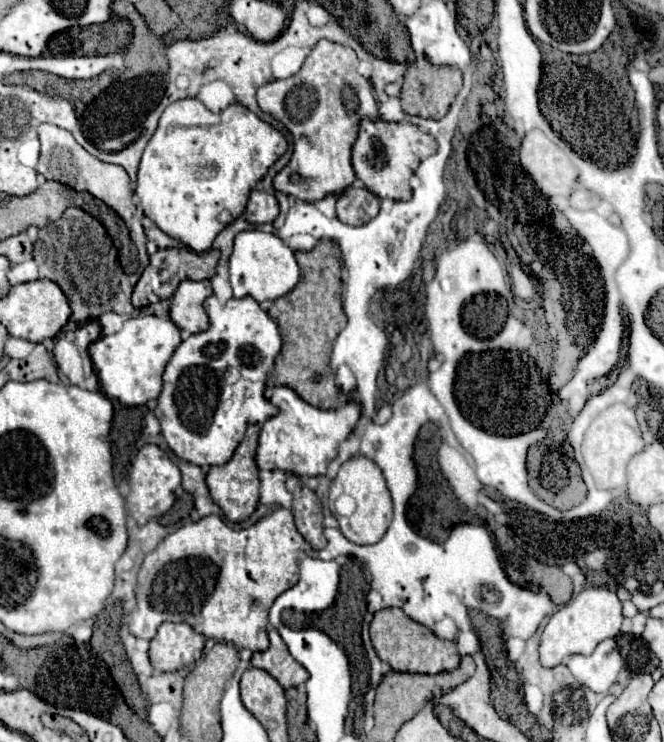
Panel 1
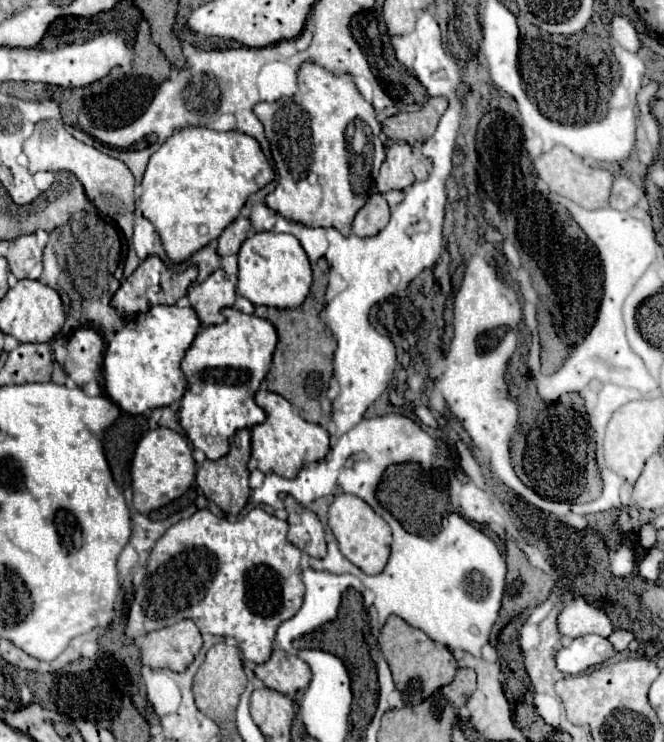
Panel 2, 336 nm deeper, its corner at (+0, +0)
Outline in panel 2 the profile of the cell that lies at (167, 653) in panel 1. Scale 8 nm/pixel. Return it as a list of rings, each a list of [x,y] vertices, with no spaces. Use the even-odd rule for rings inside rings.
[[[182,619],[170,627],[152,631],[144,637],[142,665],[150,669],[184,671],[202,647],[202,637],[192,619]]]

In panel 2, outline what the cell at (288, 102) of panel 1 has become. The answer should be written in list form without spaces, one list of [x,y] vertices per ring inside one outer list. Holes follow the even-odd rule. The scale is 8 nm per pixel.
[[[306,61],[298,71],[298,91],[292,97],[278,99],[274,103],[262,101],[254,107],[254,113],[266,129],[276,171],[280,175],[276,189],[266,195],[266,205],[286,219],[300,221],[310,227],[334,227],[342,235],[348,235],[352,219],[368,201],[376,171],[384,161],[384,143],[380,141],[382,129],[376,121],[374,107],[360,95],[352,77],[348,73],[334,75],[318,63]]]

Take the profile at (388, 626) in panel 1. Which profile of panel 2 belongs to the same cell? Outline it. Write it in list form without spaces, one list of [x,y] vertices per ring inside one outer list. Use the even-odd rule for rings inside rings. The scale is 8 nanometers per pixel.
[[[390,615],[388,621],[384,623],[380,637],[378,637],[378,645],[390,665],[394,683],[396,683],[398,691],[402,693],[402,699],[406,705],[422,703],[436,689],[448,685],[456,675],[458,665],[456,665],[454,655],[444,645],[438,647],[426,633],[410,627],[404,619],[400,619],[396,615]]]

